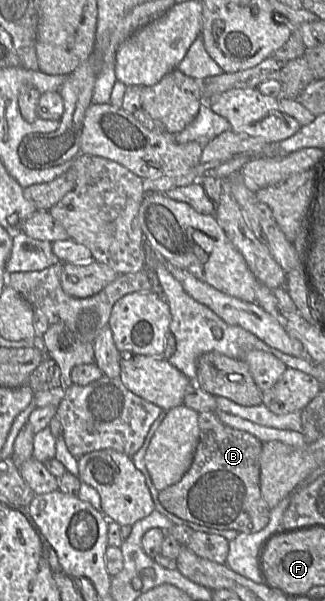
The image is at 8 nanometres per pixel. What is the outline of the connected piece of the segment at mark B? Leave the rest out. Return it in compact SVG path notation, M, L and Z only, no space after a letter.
M214 411L199 413L199 442L192 464L175 484L159 491L160 504L177 517L218 530L235 530L239 533L256 533L270 520L270 508L260 490L260 454L262 442L252 434L223 424Z

